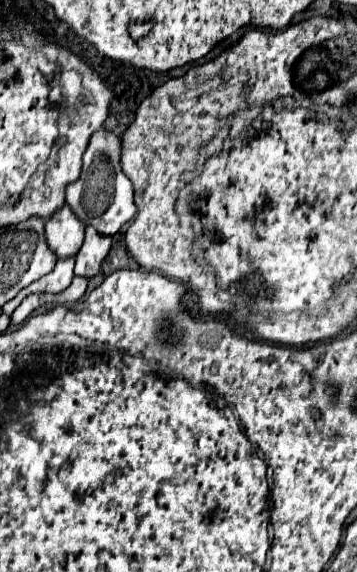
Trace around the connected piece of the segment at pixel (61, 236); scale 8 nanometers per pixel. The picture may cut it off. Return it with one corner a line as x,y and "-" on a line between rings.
64,205
56,217
46,223
46,243
58,259
74,257
84,241
84,227
76,221
76,215

